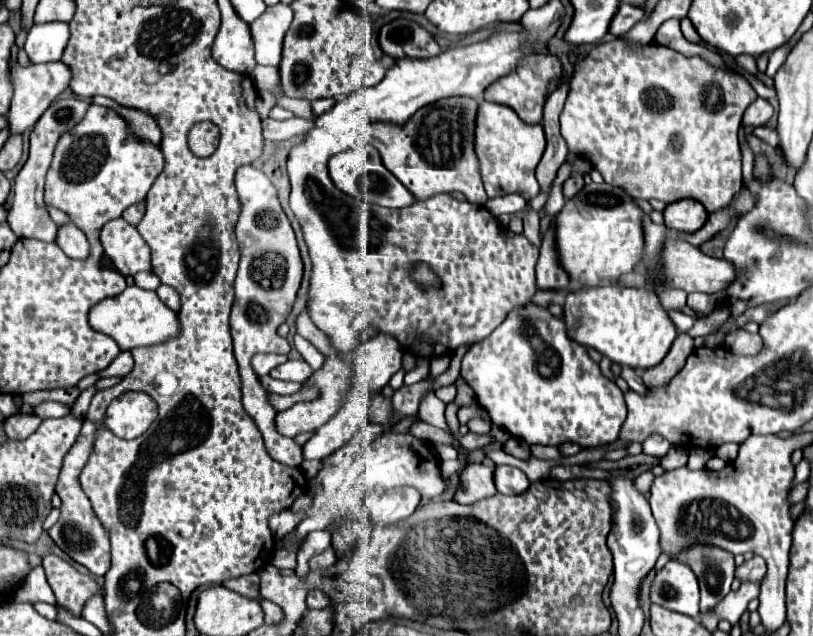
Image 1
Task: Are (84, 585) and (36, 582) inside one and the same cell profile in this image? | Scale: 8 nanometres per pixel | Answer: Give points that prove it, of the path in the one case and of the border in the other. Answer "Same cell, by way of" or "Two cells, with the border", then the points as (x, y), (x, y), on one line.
Two cells, with the border (41, 565), (44, 569), (46, 580), (48, 581), (50, 588), (52, 588), (52, 590), (54, 591), (54, 596), (56, 597), (57, 604)

